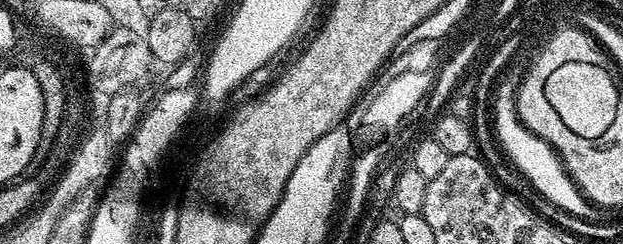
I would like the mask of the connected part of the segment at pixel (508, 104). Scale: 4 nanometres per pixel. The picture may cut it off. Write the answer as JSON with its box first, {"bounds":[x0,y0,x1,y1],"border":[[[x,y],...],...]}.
{"bounds":[493,80,601,220],"border":[[[519,80],[503,82],[500,86],[498,83],[498,97],[493,102],[493,117],[495,120],[495,132],[499,135],[499,143],[503,145],[503,149],[507,151],[512,162],[517,164],[519,171],[529,179],[534,190],[541,192],[541,196],[553,200],[553,204],[565,208],[565,212],[573,212],[573,216],[581,216],[592,220],[598,219],[601,208],[591,203],[588,199],[579,200],[577,190],[575,190],[575,186],[571,182],[571,176],[569,176],[567,158],[561,156],[559,146],[555,145],[552,140],[535,140],[523,128],[519,128],[521,122],[517,120],[517,114],[515,114],[515,96],[520,92],[521,81]]]}

